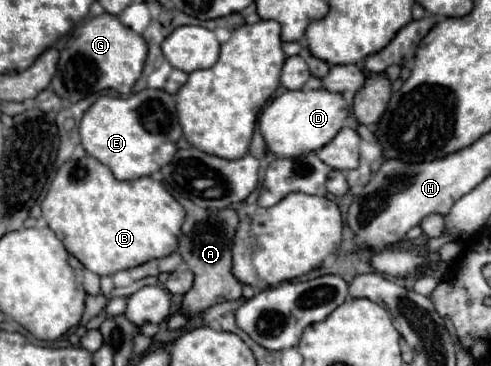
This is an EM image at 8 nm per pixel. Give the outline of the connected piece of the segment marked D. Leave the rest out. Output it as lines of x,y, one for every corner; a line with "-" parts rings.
299,89
285,91
275,97
259,117
259,129
271,153
279,155
303,155
303,151
317,151
323,143
329,143
349,117
347,101
341,93
331,93
327,89

